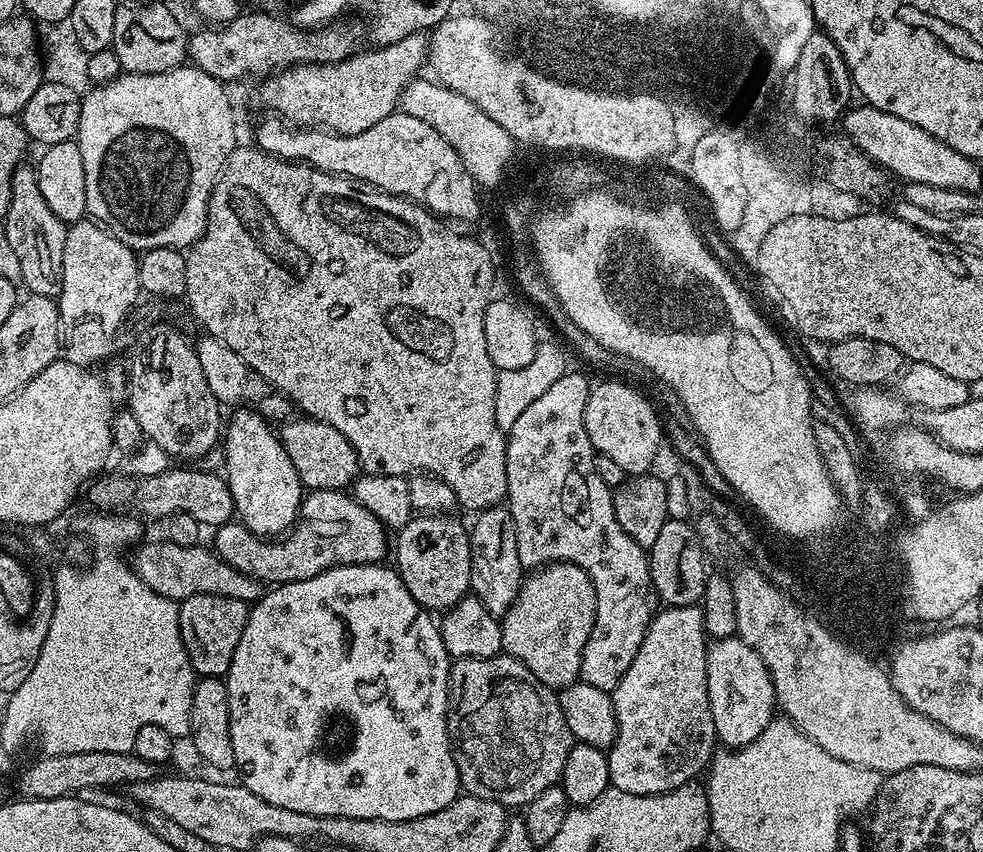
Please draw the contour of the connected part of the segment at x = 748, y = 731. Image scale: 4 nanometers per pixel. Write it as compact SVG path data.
M738 635L712 640L707 645L706 682L716 738L725 749L741 748L754 742L774 718L778 707L771 675L759 654Z

